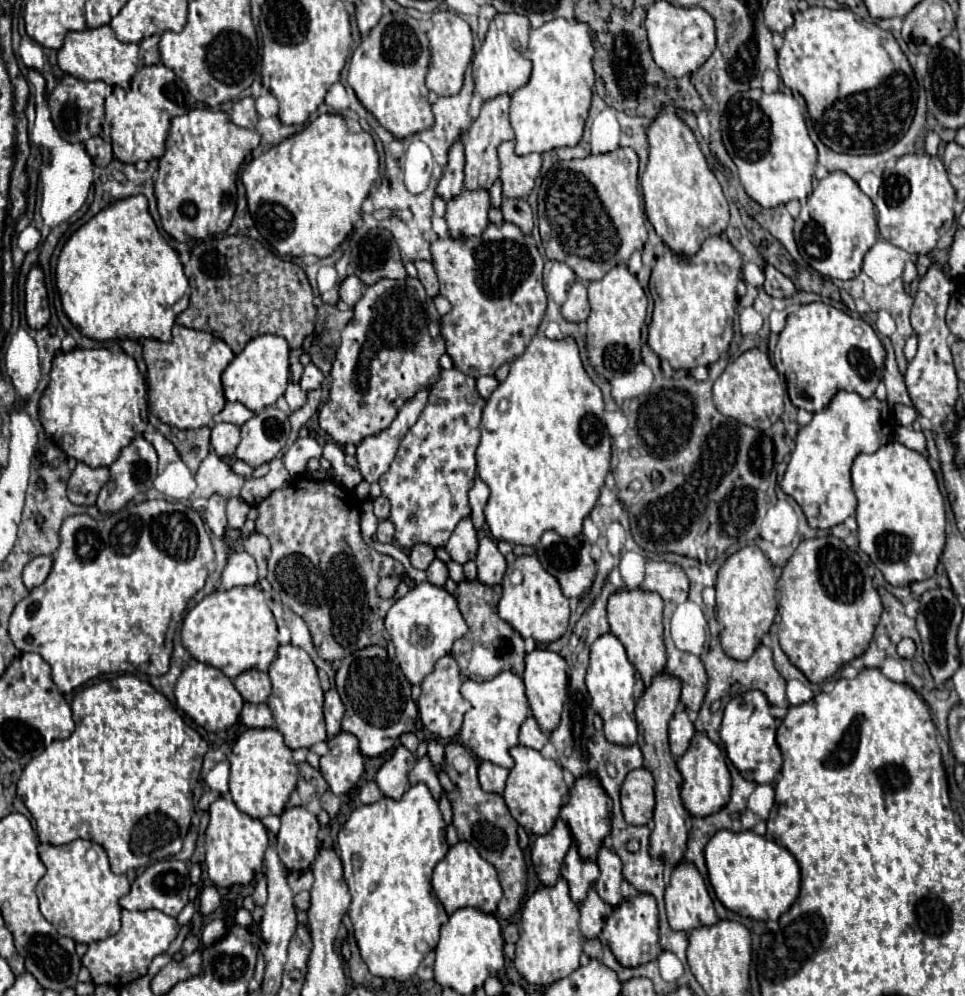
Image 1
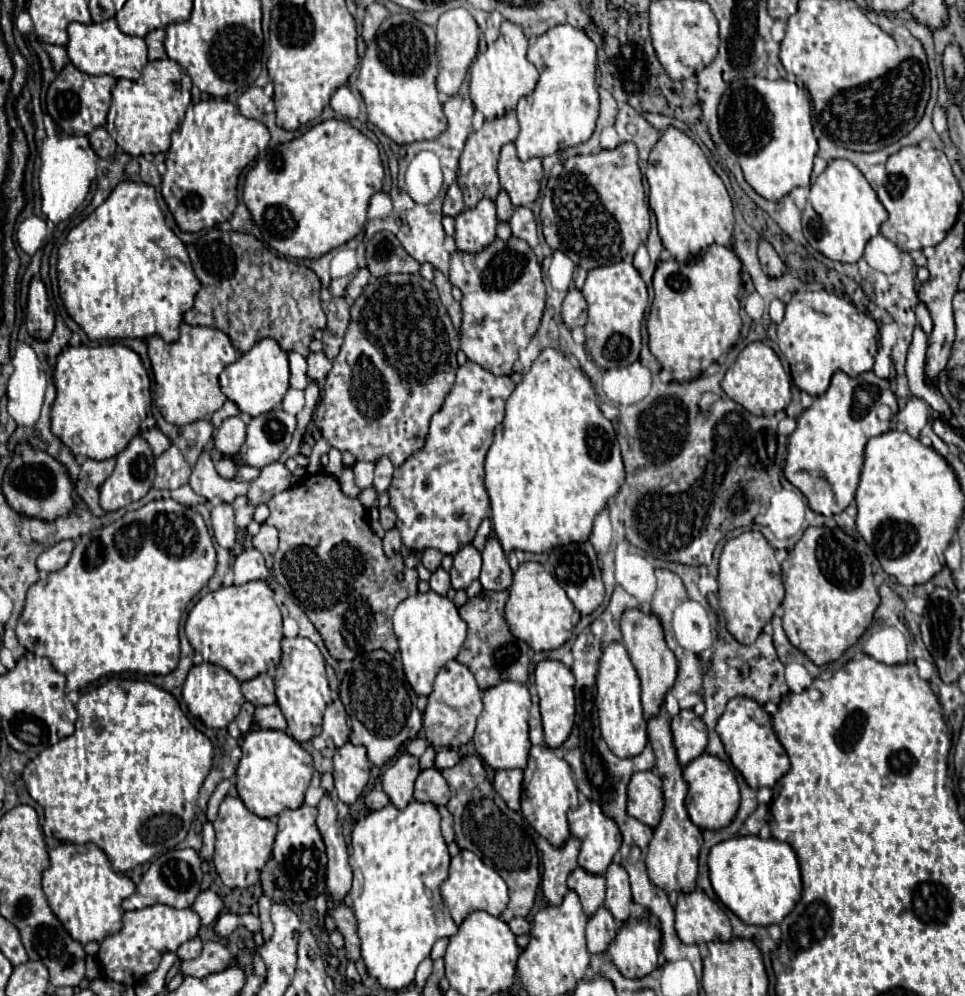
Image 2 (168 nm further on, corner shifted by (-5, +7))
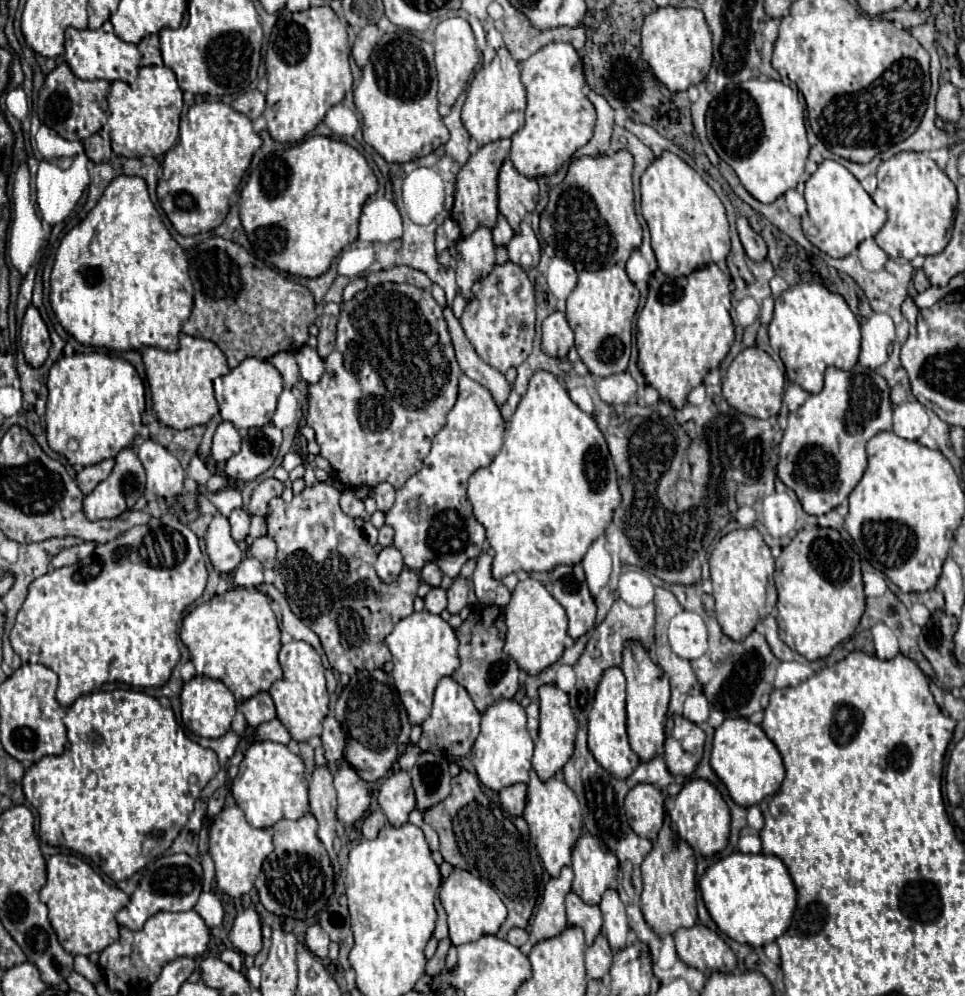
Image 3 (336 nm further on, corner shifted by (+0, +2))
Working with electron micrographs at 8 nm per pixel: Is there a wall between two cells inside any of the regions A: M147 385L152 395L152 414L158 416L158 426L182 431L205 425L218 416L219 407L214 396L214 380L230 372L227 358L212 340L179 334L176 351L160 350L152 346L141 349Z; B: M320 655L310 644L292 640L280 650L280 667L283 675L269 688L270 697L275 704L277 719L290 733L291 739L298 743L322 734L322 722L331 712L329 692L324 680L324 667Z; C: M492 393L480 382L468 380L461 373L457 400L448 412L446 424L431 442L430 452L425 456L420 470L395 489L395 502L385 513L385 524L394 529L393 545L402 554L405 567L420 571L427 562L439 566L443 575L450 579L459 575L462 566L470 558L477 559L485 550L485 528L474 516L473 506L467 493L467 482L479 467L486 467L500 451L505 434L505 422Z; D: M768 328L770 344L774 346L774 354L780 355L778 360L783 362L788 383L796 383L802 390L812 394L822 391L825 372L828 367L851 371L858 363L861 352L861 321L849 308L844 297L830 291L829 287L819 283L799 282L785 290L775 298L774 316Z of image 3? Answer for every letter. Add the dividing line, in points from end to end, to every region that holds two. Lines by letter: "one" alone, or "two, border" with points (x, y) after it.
A: one
B: one
C: one
D: one

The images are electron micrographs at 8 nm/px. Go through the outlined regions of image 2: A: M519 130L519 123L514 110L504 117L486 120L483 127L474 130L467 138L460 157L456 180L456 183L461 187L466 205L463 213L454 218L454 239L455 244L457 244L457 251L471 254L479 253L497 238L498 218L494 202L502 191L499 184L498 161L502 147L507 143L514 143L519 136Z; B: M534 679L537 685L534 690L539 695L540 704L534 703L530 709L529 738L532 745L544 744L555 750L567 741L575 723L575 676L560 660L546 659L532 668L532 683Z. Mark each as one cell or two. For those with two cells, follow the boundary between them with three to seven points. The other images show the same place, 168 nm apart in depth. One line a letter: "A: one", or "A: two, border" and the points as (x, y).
A: two, border (493, 202), (490, 198), (486, 197), (473, 208), (466, 208)
B: two, border (540, 704), (539, 713), (541, 715), (544, 743)

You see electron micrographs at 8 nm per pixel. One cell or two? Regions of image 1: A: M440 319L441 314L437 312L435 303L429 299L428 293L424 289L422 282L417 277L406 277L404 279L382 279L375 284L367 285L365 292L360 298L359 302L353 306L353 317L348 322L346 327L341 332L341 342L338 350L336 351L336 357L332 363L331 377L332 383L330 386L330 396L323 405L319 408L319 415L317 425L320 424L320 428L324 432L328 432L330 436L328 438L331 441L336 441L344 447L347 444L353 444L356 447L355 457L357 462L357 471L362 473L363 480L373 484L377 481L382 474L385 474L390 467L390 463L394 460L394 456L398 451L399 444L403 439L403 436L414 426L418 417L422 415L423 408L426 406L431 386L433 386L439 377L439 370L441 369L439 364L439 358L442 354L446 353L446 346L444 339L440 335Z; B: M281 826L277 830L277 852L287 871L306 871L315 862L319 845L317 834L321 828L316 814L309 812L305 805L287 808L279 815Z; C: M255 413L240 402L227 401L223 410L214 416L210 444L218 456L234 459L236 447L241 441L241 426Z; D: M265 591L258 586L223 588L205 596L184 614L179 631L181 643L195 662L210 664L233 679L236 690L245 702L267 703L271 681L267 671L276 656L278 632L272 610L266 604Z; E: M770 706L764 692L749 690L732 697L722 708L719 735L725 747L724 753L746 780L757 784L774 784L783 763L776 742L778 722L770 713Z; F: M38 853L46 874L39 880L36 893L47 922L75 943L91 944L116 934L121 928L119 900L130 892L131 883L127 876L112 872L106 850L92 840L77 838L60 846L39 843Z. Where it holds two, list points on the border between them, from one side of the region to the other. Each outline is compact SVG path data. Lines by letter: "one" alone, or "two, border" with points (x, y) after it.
A: two, border (430, 387), (421, 387), (398, 410), (387, 427), (375, 434), (366, 435), (355, 445)
B: one
C: two, border (213, 423), (231, 422), (240, 426)
D: two, border (266, 672), (257, 668), (246, 669), (233, 679)
E: one
F: one

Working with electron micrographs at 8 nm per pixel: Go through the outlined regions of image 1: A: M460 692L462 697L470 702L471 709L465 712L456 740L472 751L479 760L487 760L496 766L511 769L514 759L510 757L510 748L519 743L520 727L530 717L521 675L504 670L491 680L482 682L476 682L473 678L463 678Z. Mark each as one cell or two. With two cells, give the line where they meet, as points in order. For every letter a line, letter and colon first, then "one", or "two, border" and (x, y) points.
A: one

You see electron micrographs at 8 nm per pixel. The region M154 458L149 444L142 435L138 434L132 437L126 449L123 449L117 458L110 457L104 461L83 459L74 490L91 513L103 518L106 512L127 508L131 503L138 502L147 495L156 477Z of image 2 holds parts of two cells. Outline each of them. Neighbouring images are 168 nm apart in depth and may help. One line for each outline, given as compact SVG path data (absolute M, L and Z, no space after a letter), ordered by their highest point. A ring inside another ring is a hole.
M142 435L132 437L126 449L117 455L113 474L101 485L99 498L101 509L105 512L118 511L118 509L127 508L131 503L144 498L156 477L154 458L153 451Z
M114 457L104 459L104 461L88 458L81 461L80 473L74 484L74 490L91 513L98 518L103 518L106 514L99 504L101 485L113 474L115 465L116 458Z

